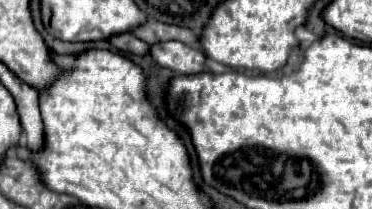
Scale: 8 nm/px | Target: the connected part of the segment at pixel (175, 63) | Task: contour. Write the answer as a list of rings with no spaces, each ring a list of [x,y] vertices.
[[[163,42],[163,44],[155,44],[151,46],[151,56],[153,60],[157,60],[157,64],[177,72],[177,74],[201,74],[201,72],[209,72],[205,60],[207,56],[195,48],[195,46],[187,46],[181,42]]]

